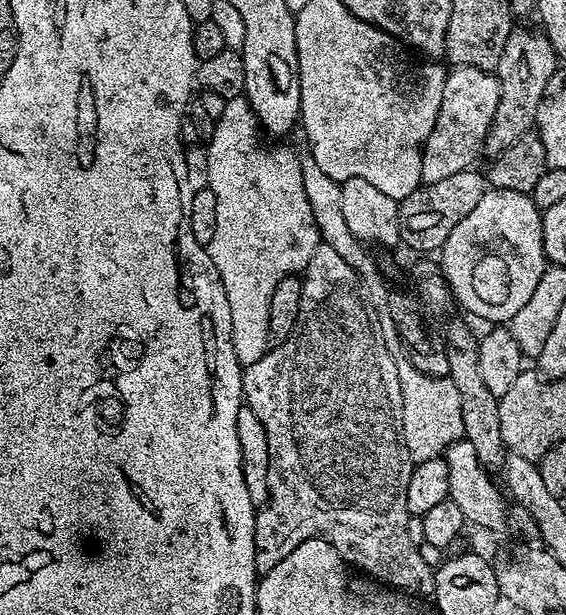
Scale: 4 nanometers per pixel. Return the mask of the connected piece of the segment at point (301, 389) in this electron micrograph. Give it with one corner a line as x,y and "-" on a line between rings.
322,242
313,250
313,258
309,258
306,268
301,273
303,294
301,310
299,311
299,326
284,344
276,344
268,350
256,364
249,364
243,370
243,399
246,407
261,418
265,432
269,438
270,472
269,488
266,504
258,509
255,517
255,563
260,569
266,570
277,566
281,558
293,554
297,546
306,540
327,540
343,555
352,569
366,574
380,584
400,592
408,593
416,598
427,598
435,590
435,568
419,553
420,545
415,544
411,532
407,529
407,520
412,519
407,509
407,491
409,478
413,474
416,461
409,454
409,446
403,437
403,391
401,378
397,374
397,362
393,362
393,354
387,345
387,336
383,332
383,324
379,321
377,308
370,304
359,276
349,266
345,259
337,254
330,245

